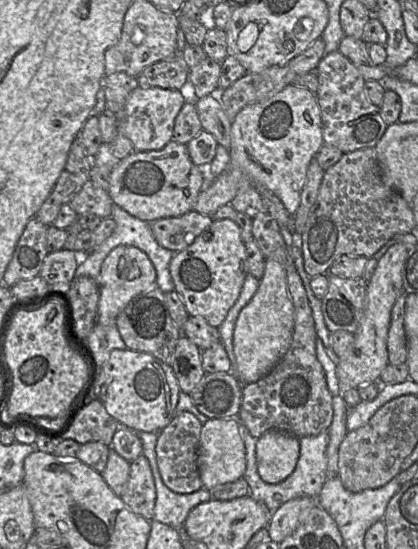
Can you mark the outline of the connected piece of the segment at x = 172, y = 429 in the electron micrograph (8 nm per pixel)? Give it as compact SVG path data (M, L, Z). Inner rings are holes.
M182 411L158 432L156 459L164 484L173 492L188 494L203 487L197 465L197 448L203 424L195 415Z

